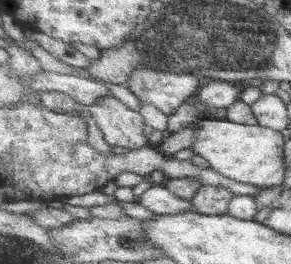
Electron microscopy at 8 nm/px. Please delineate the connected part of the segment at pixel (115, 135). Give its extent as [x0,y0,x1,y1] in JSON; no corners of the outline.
[90,95,149,151]

